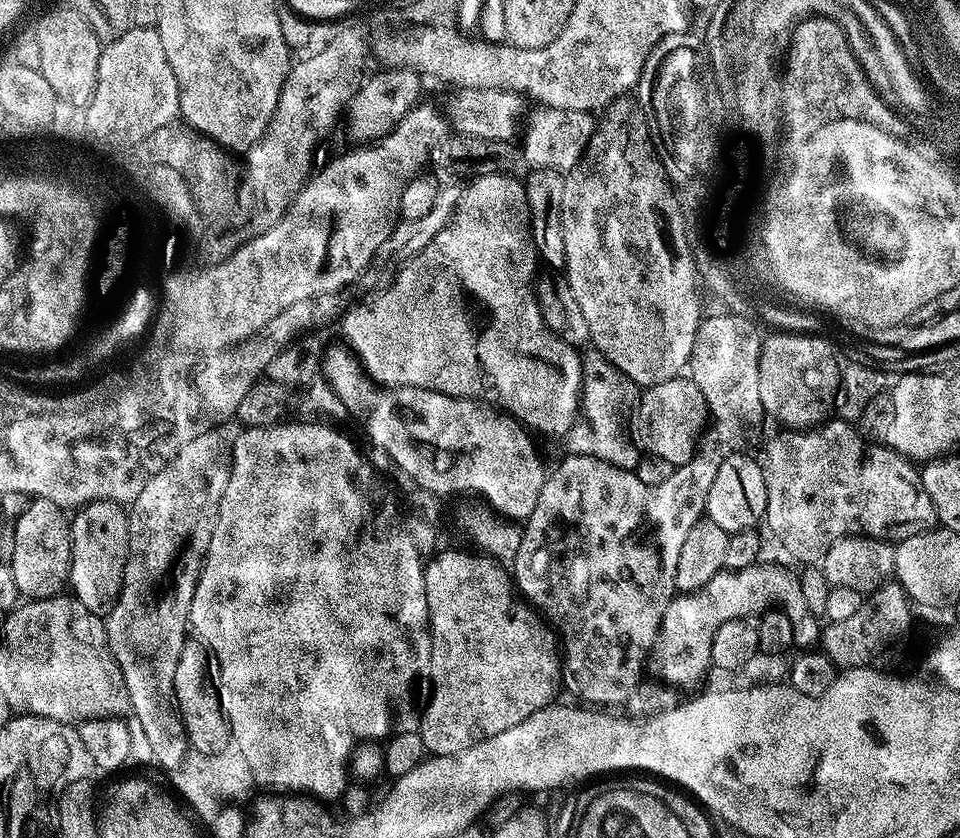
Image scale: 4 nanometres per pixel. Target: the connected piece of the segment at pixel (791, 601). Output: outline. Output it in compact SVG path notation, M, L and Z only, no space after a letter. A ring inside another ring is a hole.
M764 563L719 572L700 588L692 592L681 591L672 597L650 649L650 668L652 664L657 681L673 690L694 687L712 668L710 646L714 646L714 634L722 622L756 618L765 612L779 610L790 618L790 626L794 626L794 645L812 646L819 641L822 628L817 617L806 610L799 575L780 564Z

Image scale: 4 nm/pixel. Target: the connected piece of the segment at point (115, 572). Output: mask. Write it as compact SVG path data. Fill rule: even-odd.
M109 500L85 504L71 517L72 565L70 566L71 595L76 597L86 610L104 618L119 598L123 586L123 570L128 556L128 513L123 507Z

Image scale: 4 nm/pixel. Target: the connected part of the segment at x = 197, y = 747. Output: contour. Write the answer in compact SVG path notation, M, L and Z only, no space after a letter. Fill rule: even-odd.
M189 639L184 645L181 657L178 658L178 666L175 667L173 690L177 710L184 724L184 732L191 751L216 755L219 752L226 752L228 746L232 744L232 731L228 729L228 721L224 719L224 711L220 705L220 693L215 687L209 686L208 664L210 668L208 649L199 639Z

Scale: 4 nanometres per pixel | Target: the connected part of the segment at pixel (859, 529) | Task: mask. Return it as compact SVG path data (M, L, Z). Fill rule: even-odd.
M829 418L823 424L809 428L807 430L780 430L777 436L772 436L764 444L764 456L759 457L760 469L766 478L766 510L764 511L764 520L768 528L772 531L772 536L793 556L796 560L801 560L801 565L816 566L824 559L826 550L830 550L830 546L834 546L834 542L838 542L838 538L846 538L847 536L863 536L869 540L887 540L889 542L899 542L906 538L914 538L914 534L922 534L930 531L931 528L937 527L936 511L934 510L934 502L930 502L930 494L926 494L926 490L920 481L920 473L917 467L904 457L897 455L892 448L884 444L874 444L863 440L859 432L851 423L848 424L844 420L836 420L837 418Z

